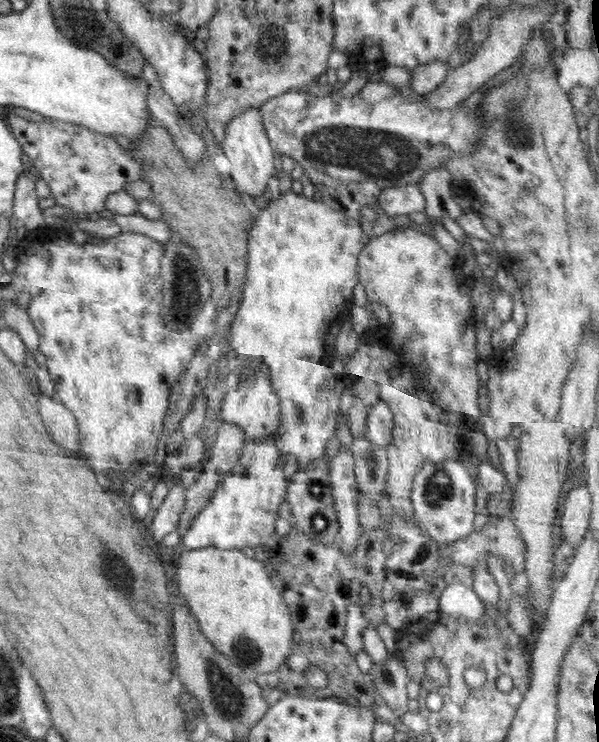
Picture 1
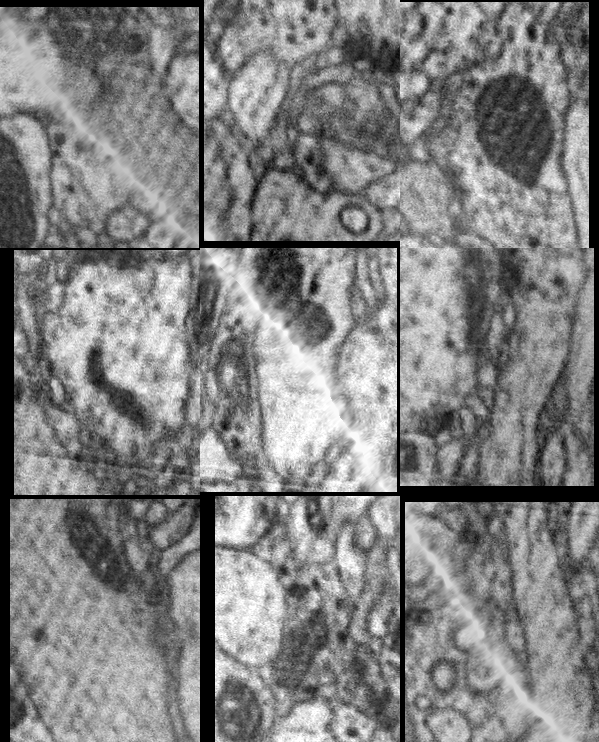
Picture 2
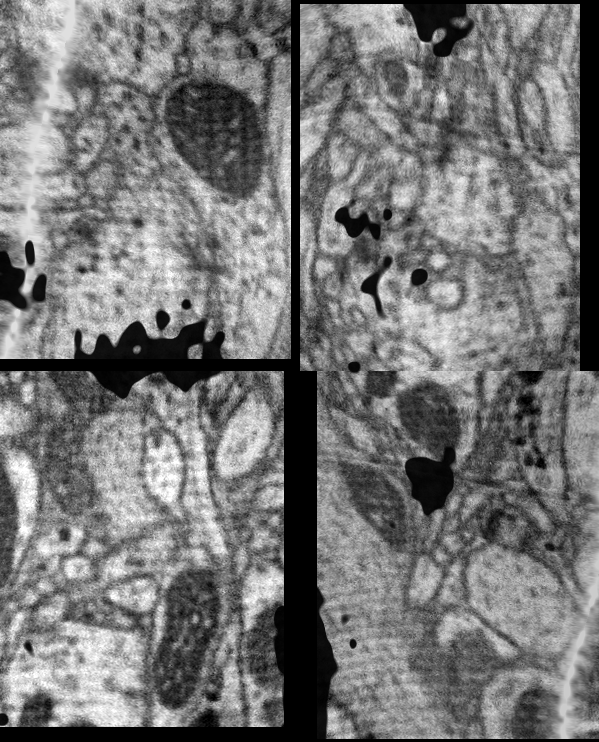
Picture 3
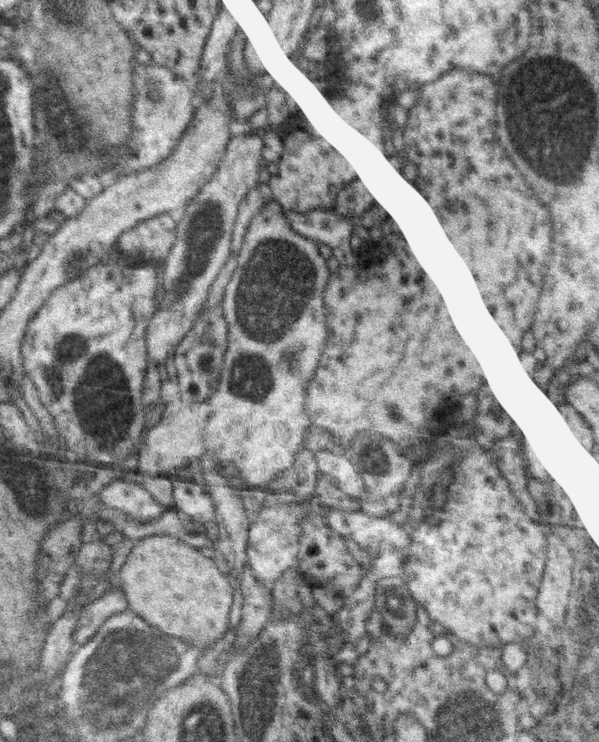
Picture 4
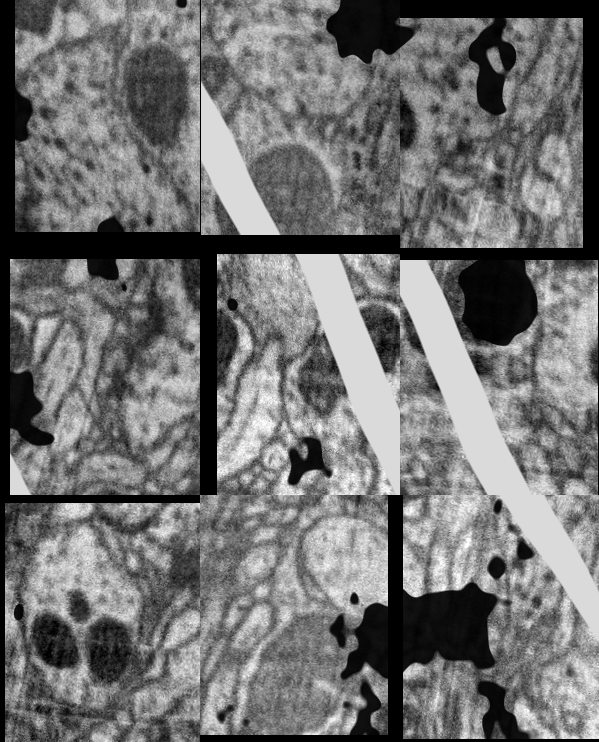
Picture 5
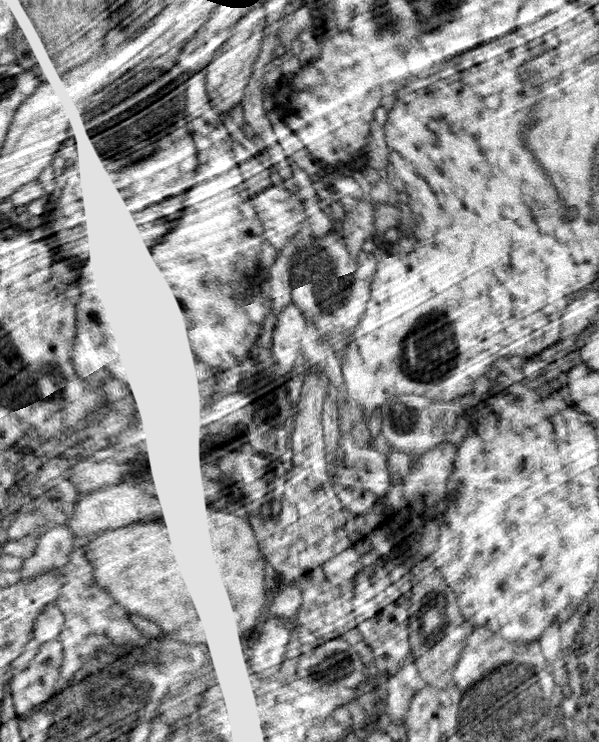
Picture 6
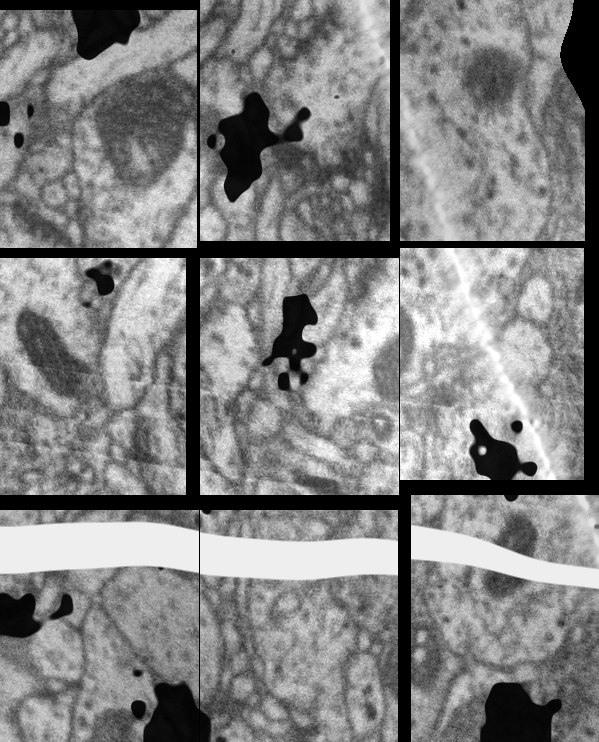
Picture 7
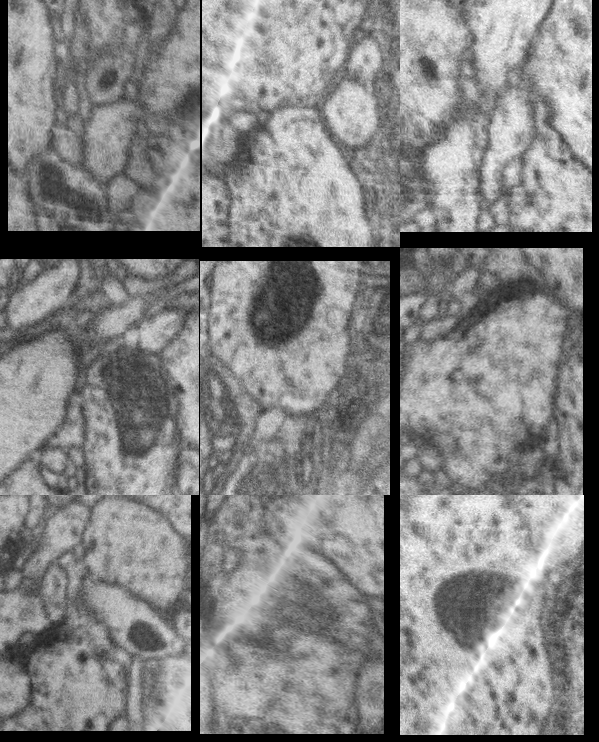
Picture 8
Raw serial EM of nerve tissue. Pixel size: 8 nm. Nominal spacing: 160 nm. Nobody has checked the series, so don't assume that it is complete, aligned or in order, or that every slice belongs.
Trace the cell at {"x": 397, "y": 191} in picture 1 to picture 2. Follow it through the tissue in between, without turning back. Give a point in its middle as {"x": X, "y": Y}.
{"x": 393, "y": 190}

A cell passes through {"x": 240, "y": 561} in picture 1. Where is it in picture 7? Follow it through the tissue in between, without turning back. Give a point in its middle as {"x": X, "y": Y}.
{"x": 163, "y": 619}

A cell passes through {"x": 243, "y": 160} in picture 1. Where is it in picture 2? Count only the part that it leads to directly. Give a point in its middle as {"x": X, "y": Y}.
{"x": 257, "y": 90}

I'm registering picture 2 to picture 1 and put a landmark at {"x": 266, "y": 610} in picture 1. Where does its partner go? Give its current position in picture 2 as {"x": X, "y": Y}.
{"x": 279, "y": 609}

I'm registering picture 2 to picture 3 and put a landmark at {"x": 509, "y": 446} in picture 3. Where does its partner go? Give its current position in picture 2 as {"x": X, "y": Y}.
{"x": 202, "y": 428}

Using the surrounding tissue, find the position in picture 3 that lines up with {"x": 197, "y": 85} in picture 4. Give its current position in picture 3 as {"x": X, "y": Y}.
{"x": 185, "y": 448}

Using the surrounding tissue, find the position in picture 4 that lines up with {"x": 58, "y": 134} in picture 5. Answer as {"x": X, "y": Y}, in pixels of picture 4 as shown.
{"x": 437, "y": 147}

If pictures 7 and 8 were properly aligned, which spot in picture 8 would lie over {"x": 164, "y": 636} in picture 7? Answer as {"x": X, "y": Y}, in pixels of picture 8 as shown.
{"x": 135, "y": 569}

